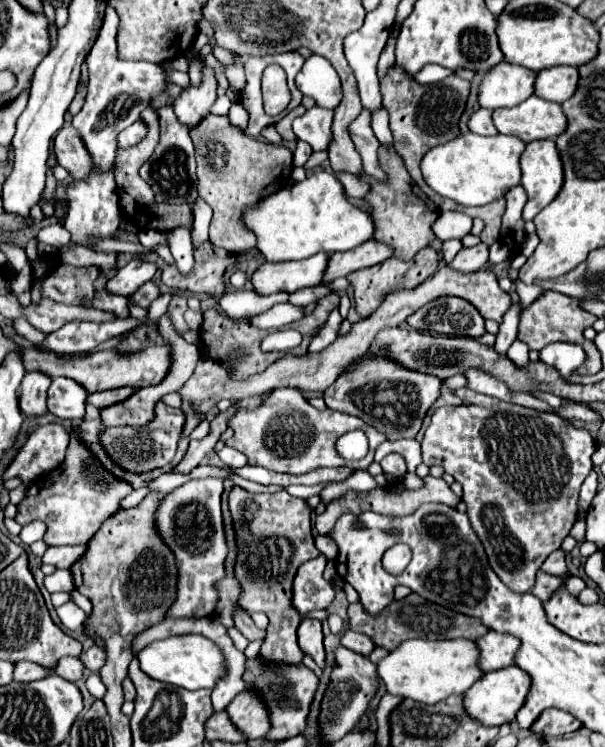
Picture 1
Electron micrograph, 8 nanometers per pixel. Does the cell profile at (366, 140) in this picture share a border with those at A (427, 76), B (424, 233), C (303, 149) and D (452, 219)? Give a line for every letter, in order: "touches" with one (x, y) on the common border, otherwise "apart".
A: apart
B: touches (379, 166)
C: apart
D: apart

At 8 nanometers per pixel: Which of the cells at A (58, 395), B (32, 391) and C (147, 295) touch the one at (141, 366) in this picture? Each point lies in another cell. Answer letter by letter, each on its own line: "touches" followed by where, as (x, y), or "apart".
A: touches (75, 382)
B: touches (42, 371)
C: apart

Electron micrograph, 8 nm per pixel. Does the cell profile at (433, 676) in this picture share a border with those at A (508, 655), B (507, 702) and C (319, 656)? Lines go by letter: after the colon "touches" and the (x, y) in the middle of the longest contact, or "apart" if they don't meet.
A: touches (479, 656)
B: touches (474, 684)
C: apart

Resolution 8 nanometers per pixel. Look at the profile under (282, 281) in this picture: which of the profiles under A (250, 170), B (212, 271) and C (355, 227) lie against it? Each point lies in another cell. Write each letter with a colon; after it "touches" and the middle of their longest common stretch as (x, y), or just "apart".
A: apart
B: apart
C: touches (298, 259)

